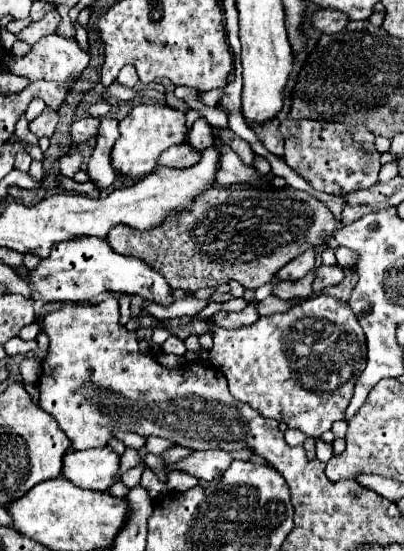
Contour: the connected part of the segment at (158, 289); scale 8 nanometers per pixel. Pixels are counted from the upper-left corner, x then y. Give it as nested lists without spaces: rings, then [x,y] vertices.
[[[83,237],[65,241],[53,247],[51,257],[43,259],[35,271],[29,271],[27,283],[31,285],[31,297],[36,304],[35,319],[38,320],[40,309],[45,303],[51,301],[89,301],[101,293],[127,293],[127,295],[141,295],[145,301],[169,307],[173,303],[173,289],[163,281],[159,273],[155,273],[151,267],[147,267],[143,261],[135,257],[117,255],[105,239],[95,237]]]

